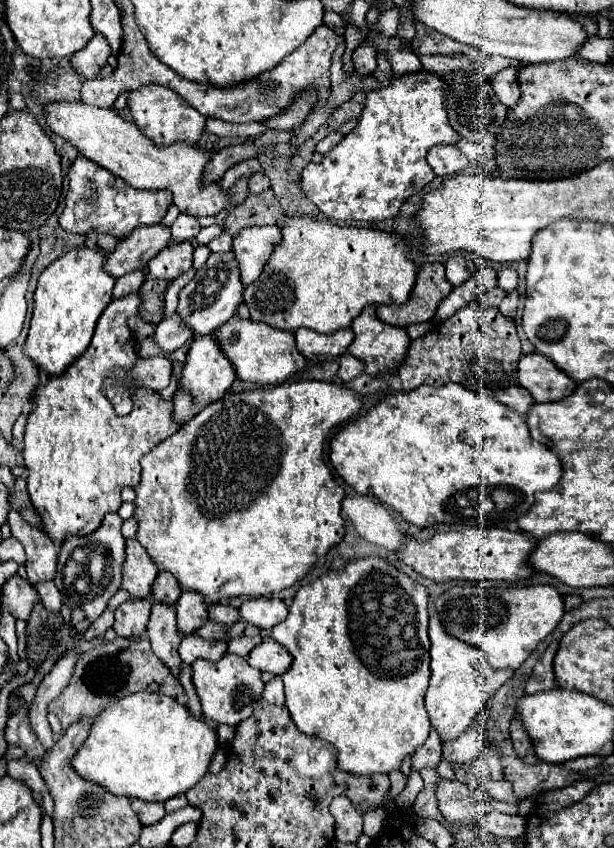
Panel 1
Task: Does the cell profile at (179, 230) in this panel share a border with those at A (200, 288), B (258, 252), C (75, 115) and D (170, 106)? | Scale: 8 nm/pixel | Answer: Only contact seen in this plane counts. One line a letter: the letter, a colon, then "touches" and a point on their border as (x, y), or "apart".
A: apart
B: apart
C: touches (189, 213)
D: apart

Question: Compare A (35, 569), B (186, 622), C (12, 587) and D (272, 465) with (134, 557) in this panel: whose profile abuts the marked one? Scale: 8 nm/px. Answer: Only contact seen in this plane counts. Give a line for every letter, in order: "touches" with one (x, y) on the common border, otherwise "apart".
A: apart
B: apart
C: apart
D: touches (148, 553)

